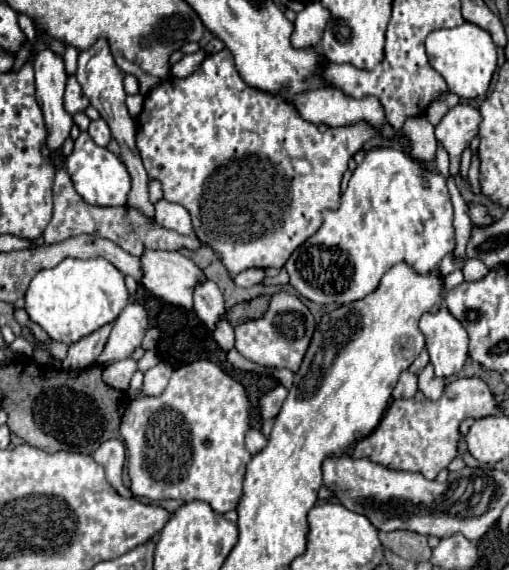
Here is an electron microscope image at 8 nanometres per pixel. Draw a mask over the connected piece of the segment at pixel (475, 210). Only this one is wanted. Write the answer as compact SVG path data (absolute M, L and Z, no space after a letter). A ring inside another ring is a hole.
M470 205L470 217L474 225L488 225L490 217L488 217L488 209L482 205Z

